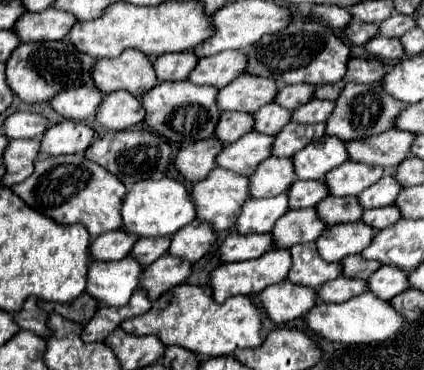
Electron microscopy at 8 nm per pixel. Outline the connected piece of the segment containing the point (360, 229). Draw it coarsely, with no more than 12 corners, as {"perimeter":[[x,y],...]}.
{"perimeter":[[359,220],[331,226],[315,240],[321,258],[365,250],[375,230]]}

